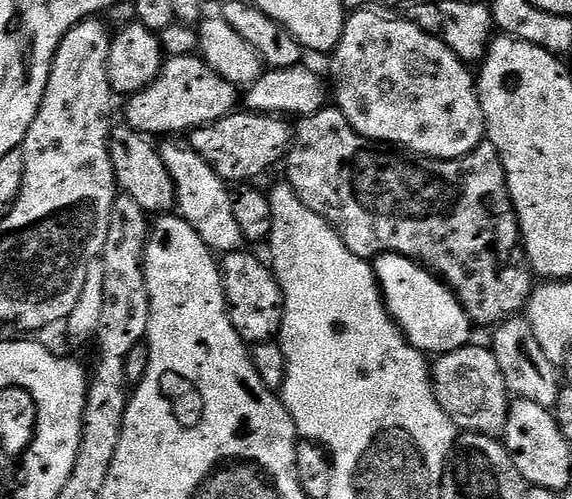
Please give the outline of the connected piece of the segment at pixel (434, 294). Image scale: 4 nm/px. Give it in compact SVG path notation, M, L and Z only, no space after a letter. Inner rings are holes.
M398 253L382 254L373 262L372 268L378 278L386 310L414 348L427 355L441 355L471 344L470 316L445 281L435 277L429 269L422 268L411 257L402 257Z

